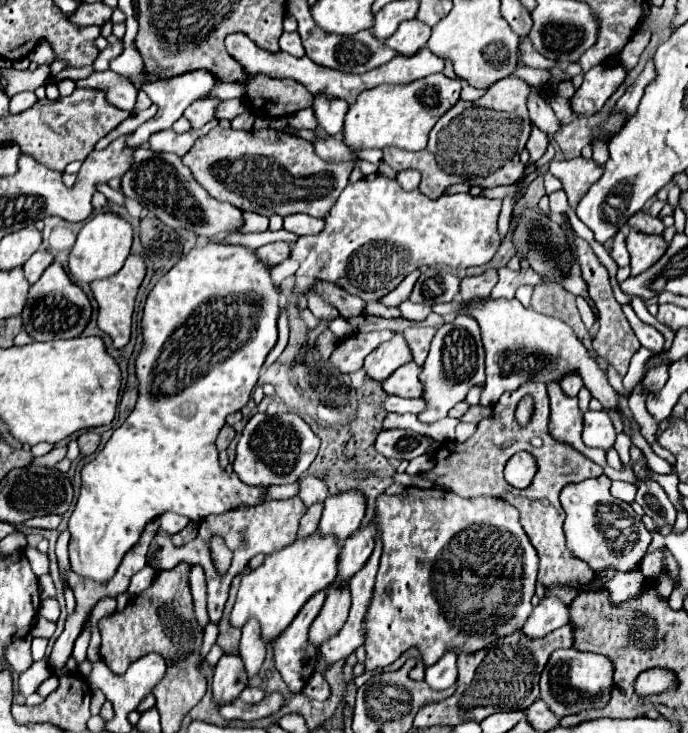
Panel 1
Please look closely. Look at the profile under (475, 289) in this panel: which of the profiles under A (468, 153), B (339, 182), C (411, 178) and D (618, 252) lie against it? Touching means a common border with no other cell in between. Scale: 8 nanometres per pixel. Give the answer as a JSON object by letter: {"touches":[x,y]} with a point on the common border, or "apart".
{"A":"apart","B":"apart","C":"apart","D":"apart"}

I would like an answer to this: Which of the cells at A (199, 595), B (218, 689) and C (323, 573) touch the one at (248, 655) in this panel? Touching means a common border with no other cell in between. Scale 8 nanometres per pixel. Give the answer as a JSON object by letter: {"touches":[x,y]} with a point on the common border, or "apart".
{"A":"apart","B":{"touches":[243,665]},"C":{"touches":[250,619]}}

